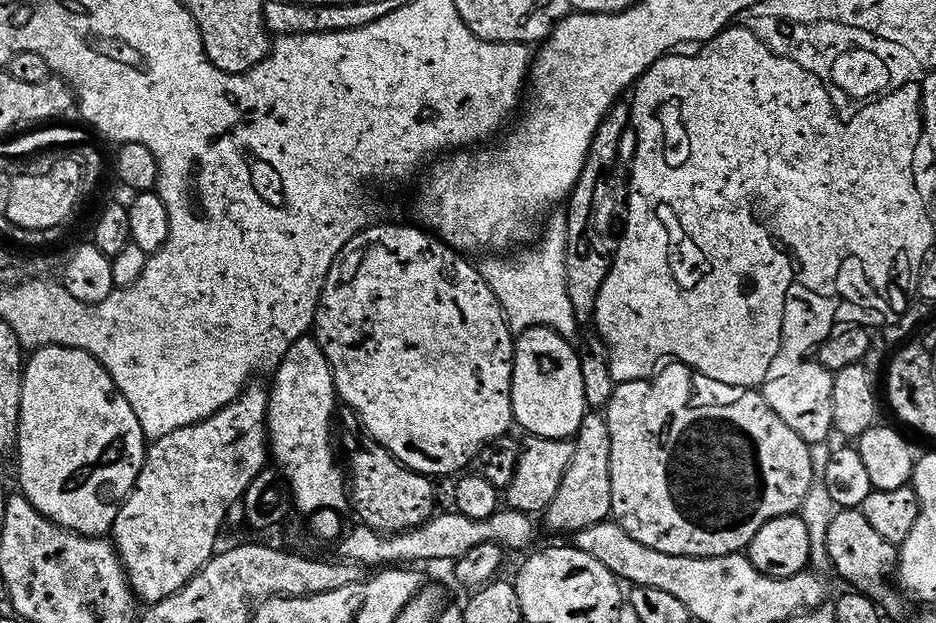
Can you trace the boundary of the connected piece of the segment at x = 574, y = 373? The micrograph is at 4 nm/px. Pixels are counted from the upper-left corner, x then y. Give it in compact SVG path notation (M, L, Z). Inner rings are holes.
M528 328L515 341L516 355L512 358L512 419L528 431L527 435L542 440L567 441L580 431L590 407L586 396L581 353L564 336L552 328Z

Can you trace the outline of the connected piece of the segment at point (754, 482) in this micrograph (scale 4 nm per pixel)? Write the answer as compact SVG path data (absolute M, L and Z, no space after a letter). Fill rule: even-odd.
M669 361L663 365L656 379L635 380L634 382L616 384L620 391L620 404L614 410L616 424L609 425L608 433L611 438L611 458L609 472L611 474L611 515L622 530L636 542L660 554L689 556L691 560L713 560L719 556L734 556L743 553L751 544L754 534L766 526L774 518L791 516L801 511L804 499L808 496L808 487L812 484L812 452L808 449L809 441L790 430L768 408L736 408L736 412L729 416L702 416L700 420L668 420L668 404L684 404L684 408L692 408L696 402L692 396L690 378L691 368L681 361Z

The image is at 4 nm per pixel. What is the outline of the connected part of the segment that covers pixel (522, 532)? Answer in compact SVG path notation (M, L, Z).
M455 510L449 512L449 516L433 515L427 524L421 524L419 528L413 528L396 536L396 548L400 548L400 552L408 552L408 562L448 559L451 561L474 550L474 546L482 546L486 542L494 542L509 553L533 547L531 544L536 536L536 524L529 513L497 510L488 520L471 520Z

